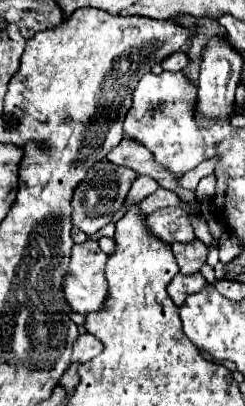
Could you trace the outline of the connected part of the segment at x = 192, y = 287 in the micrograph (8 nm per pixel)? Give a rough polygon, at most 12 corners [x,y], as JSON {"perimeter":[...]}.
{"perimeter":[[201,272],[177,274],[167,292],[181,306],[189,294],[207,286]]}

